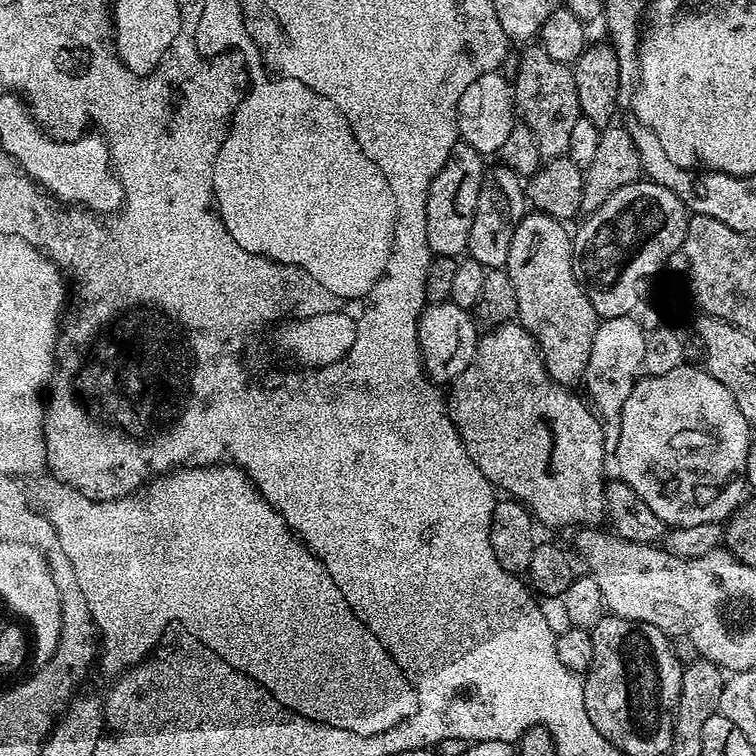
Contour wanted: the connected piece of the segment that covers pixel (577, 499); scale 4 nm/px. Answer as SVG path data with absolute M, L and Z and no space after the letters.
M518 322L511 324L501 324L499 328L485 331L477 342L477 352L474 354L473 361L470 362L466 370L451 382L452 396L450 392L450 415L456 423L458 434L474 462L482 470L482 474L495 486L501 493L515 498L532 513L537 521L540 520L550 528L572 528L575 524L580 526L600 526L605 523L608 497L606 495L606 479L604 480L604 439L600 429L600 421L596 419L593 409L589 407L583 399L579 400L575 396L575 391L569 390L565 385L554 382L546 370L544 360L540 357L540 350L536 346L536 339L525 330Z

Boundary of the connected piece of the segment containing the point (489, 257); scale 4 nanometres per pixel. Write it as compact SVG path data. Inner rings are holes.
M503 166L489 167L482 178L482 190L478 190L478 210L474 210L474 226L470 226L470 242L467 255L485 270L500 270L508 263L510 238L520 219L526 215L526 188L521 177Z

